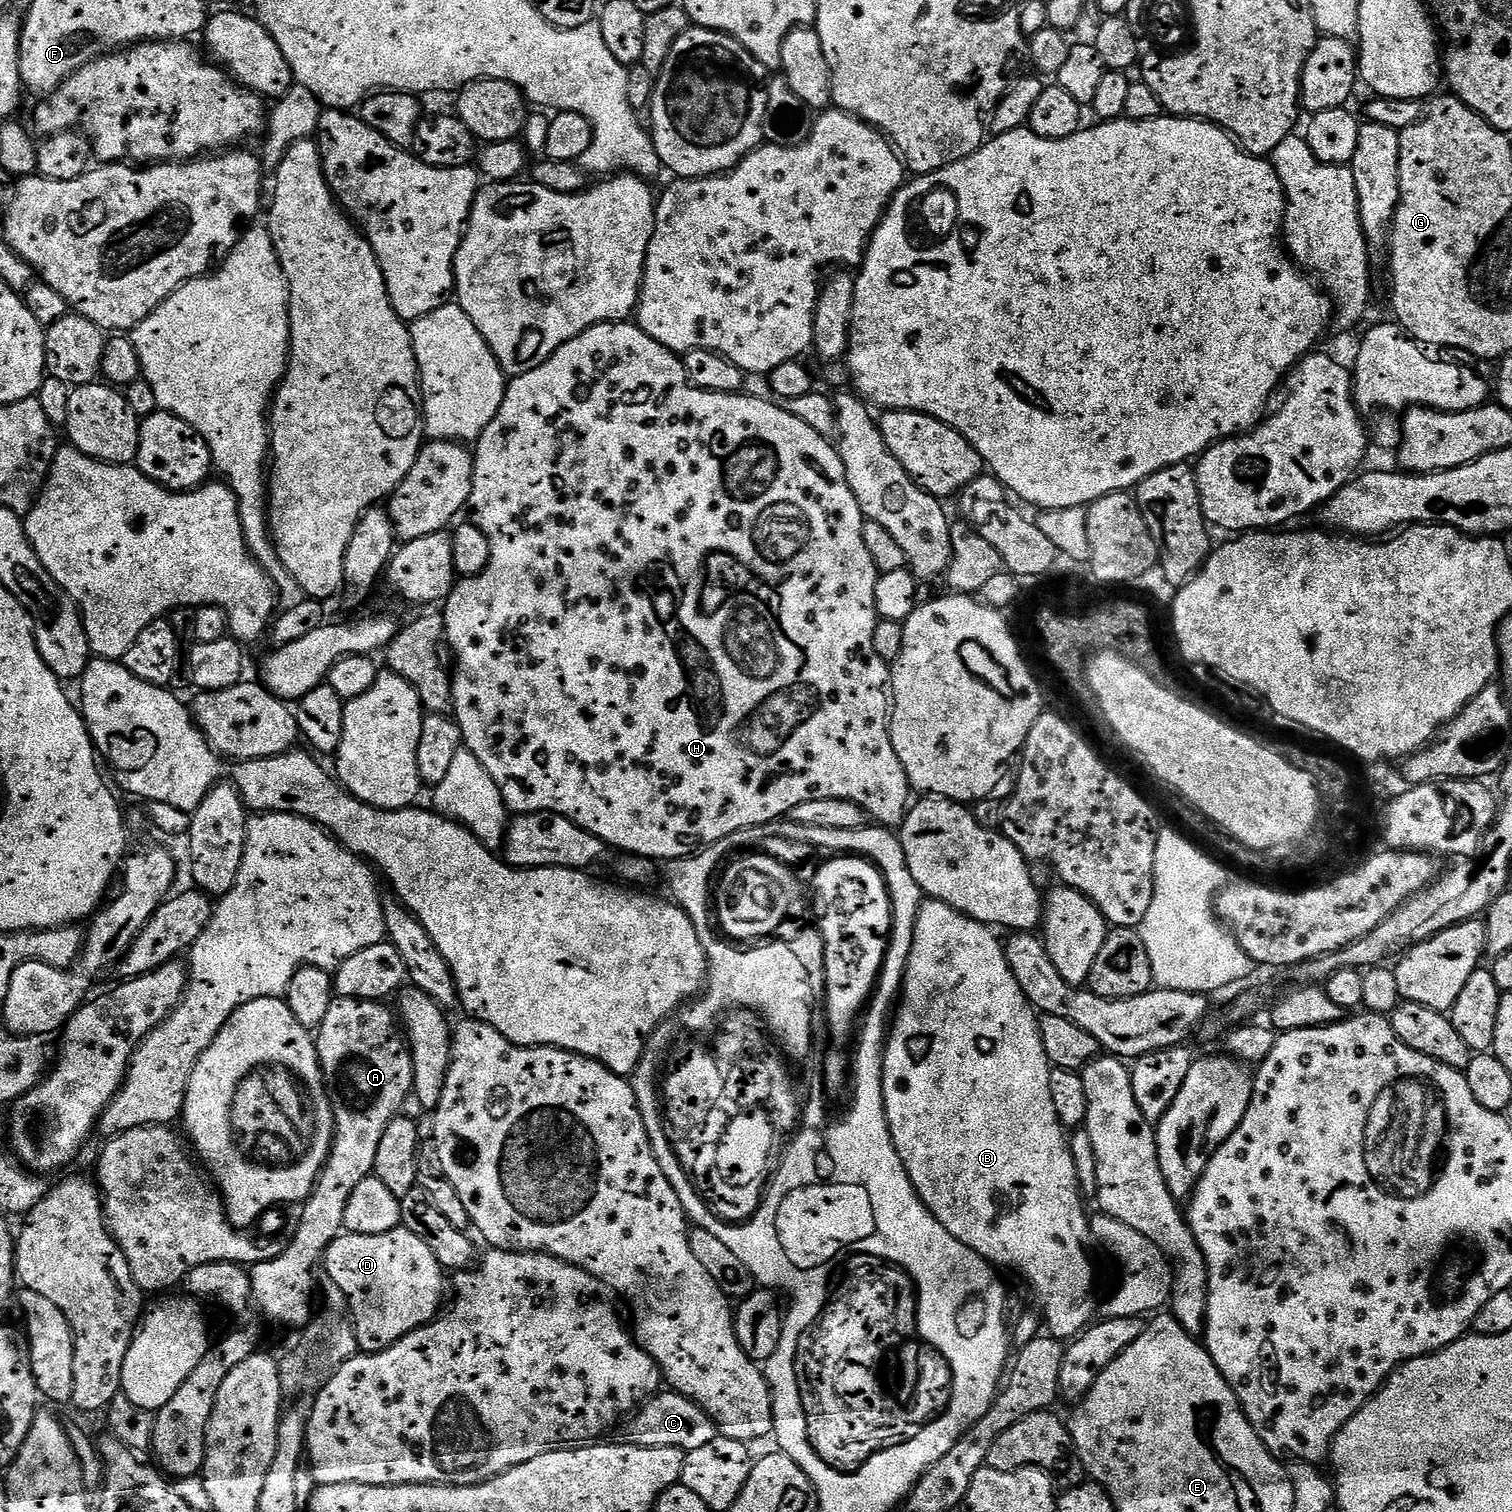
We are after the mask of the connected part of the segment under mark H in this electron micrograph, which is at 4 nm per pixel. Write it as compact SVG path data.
M609 322L609 323L607 323L607 324L595 324L595 326L593 326L593 328L587 328L587 330L586 330L586 331L584 331L584 332L583 332L583 333L582 333L582 334L578 334L578 335L577 335L577 336L575 336L575 337L574 337L574 338L570 338L570 342L566 342L566 343L565 343L565 344L564 344L564 345L562 345L562 346L561 346L561 348L559 348L559 350L557 350L557 352L556 352L556 353L554 353L554 355L553 355L553 356L551 356L551 357L550 357L550 358L549 358L549 359L548 359L548 360L547 360L547 361L546 361L546 362L542 362L542 366L538 366L538 367L537 367L537 368L535 368L535 369L534 369L534 370L530 370L530 371L529 371L529 372L524 372L524 373L522 373L522 374L521 374L521 376L512 376L512 377L511 377L511 379L509 379L509 380L508 380L508 381L507 381L507 384L506 384L506 387L505 387L505 389L504 389L504 397L503 397L503 398L502 398L502 406L501 406L501 407L500 407L500 409L499 409L499 410L498 410L498 414L494 414L494 422L490 422L490 426L486 426L486 430L485 430L485 431L484 431L484 433L482 433L482 435L481 435L481 436L480 436L480 439L479 439L479 440L477 440L477 441L475 441L475 444L474 444L474 474L473 474L473 475L472 475L472 493L471 493L471 494L470 494L470 498L469 498L469 499L468 499L468 508L469 508L469 509L470 509L470 513L471 513L471 512L472 512L472 516L470 516L470 520L471 520L471 523L474 523L474 524L476 524L476 525L478 525L478 526L479 526L479 528L480 528L480 529L481 529L481 530L482 530L482 534L486 534L486 538L490 538L490 562L489 562L489 563L488 563L488 565L487 565L487 566L486 566L486 570L482 570L482 574L478 574L478 575L477 575L477 576L466 576L466 577L463 577L463 578L460 578L460 579L457 579L457 581L456 581L456 584L455 584L455 586L453 586L453 588L452 588L452 592L451 592L451 594L450 594L450 595L448 595L448 599L447 599L447 600L445 600L445 601L443 601L443 604L442 604L442 611L443 611L443 614L444 614L444 635L445 635L445 637L446 637L446 644L447 644L447 647L449 647L449 646L450 646L450 647L452 647L452 648L453 648L453 650L454 650L454 651L456 651L456 664L457 664L457 666L458 666L458 667L460 667L460 673L458 673L458 674L457 674L457 673L455 673L455 676L454 676L454 679L453 679L453 681L452 681L452 707L453 707L453 709L454 709L454 719L455 719L455 720L456 720L456 721L457 721L457 722L458 722L458 726L459 726L459 727L460 727L460 729L461 729L461 730L462 730L462 734L463 734L463 735L464 735L464 748L465 748L465 749L467 749L467 751L470 751L470 752L472 752L472 753L473 753L473 754L474 754L474 758L478 758L478 762L479 762L479 763L480 763L480 765L481 765L481 766L483 766L483 767L484 767L484 768L485 768L485 770L486 770L486 771L488 771L488 773L489 773L489 774L490 774L490 778L494 778L494 782L495 782L495 783L496 783L496 785L497 785L497 786L498 786L498 790L499 790L499 791L500 791L500 793L501 793L501 794L502 794L502 798L503 798L503 799L504 799L504 805L505 805L505 806L506 806L506 807L507 807L507 808L508 808L508 809L509 809L509 810L511 810L511 811L512 811L512 812L513 812L513 813L516 813L516 814L527 814L527 813L529 813L529 812L553 812L553 813L554 813L554 814L558 814L558 815L559 815L559 816L565 816L565 817L566 817L566 818L570 818L570 822L574 822L574 823L575 823L575 824L577 824L577 825L578 825L578 826L582 826L582 830L586 830L586 831L587 831L587 832L589 832L589 833L590 833L590 834L594 834L594 835L595 835L595 836L597 836L597 837L598 837L598 838L599 838L599 839L600 839L600 841L601 841L601 842L602 842L602 843L604 843L604 844L605 844L605 845L606 845L606 846L607 846L607 847L608 847L608 848L609 848L609 849L612 849L612 848L621 848L621 849L620 849L620 850L619 850L619 851L620 851L620 852L621 852L621 853L624 853L624 854L631 854L631 855L634 855L634 856L647 856L647 857L648 857L648 859L649 859L649 860L651 860L651 861L653 861L653 862L661 862L661 861L660 861L660 860L664 860L664 861L663 861L663 862L671 862L671 861L674 861L674 860L681 860L681 858L682 858L682 857L684 857L684 856L690 856L690 855L692 855L692 853L693 853L693 852L695 852L695 851L697 851L697 849L699 849L699 848L700 848L700 847L701 847L701 846L707 846L707 845L709 845L709 844L713 844L713 843L714 843L714 842L718 842L718 841L719 841L719 840L721 840L721 839L722 839L722 838L726 838L726 837L727 837L727 836L729 836L729 835L730 835L730 834L734 834L734 833L735 833L735 832L737 832L737 831L738 831L738 830L742 830L742 829L743 829L743 828L753 828L753 827L754 827L754 826L758 826L758 825L759 825L759 824L770 824L770 823L773 823L773 822L775 822L775 821L777 821L777 820L779 820L779 819L781 819L781 818L784 818L784 817L787 817L787 816L788 816L788 815L789 815L789 814L790 814L790 813L792 813L792 811L793 811L793 810L794 810L794 806L802 806L802 802L814 802L814 798L838 798L838 799L839 799L839 800L849 800L849 801L850 801L850 802L854 802L854 803L855 803L855 804L857 804L857 805L858 805L858 806L862 806L862 807L863 807L863 808L864 808L864 810L865 810L865 813L867 813L867 815L868 815L868 816L869 816L869 817L871 817L871 819L872 819L872 816L873 816L873 818L874 818L874 819L876 819L876 820L873 820L873 821L875 821L875 823L876 823L876 824L877 824L877 825L880 825L880 826L883 826L883 827L885 827L885 828L887 828L887 829L889 829L889 830L896 830L896 829L899 829L899 827L900 827L900 825L901 825L901 824L903 824L903 822L904 822L904 817L905 817L905 815L906 815L906 809L907 809L907 808L908 808L908 807L909 807L909 804L910 804L910 799L909 799L909 800L908 800L908 792L909 792L909 793L910 793L910 785L909 785L909 782L908 782L908 775L907 775L907 774L906 774L906 770L905 770L905 769L904 769L904 767L903 767L903 766L902 766L902 762L898 762L898 754L894 754L894 742L893 742L893 741L892 741L892 730L891 730L891 727L890 727L890 665L889 665L889 664L888 664L888 663L886 663L886 662L885 662L885 660L883 660L883 659L882 659L882 658L878 658L878 653L877 653L877 652L876 652L876 651L875 651L875 650L874 650L874 630L875 630L875 629L876 629L876 625L877 625L877 623L878 623L878 617L877 617L877 614L876 614L876 603L875 603L875 602L874 602L874 586L875 586L875 585L876 585L876 577L877 577L877 575L878 575L878 573L877 573L877 570L876 570L876 567L875 567L875 566L874 566L874 558L870 558L870 553L868 553L868 552L867 552L867 551L866 551L866 542L862 542L862 530L863 530L863 529L864 529L864 521L865 521L865 519L864 519L864 515L863 515L863 514L862 514L862 510L861 510L861 509L860 509L860 507L859 507L859 506L858 506L858 502L857 502L857 501L856 501L856 499L855 499L855 498L854 498L854 494L853 494L853 493L852 493L852 491L851 491L851 490L850 490L850 486L849 486L849 485L848 485L848 483L847 483L847 482L846 482L846 470L845 470L845 469L844 469L844 467L843 467L843 466L842 466L842 458L841 458L841 457L840 457L840 454L839 454L839 451L837 451L837 449L836 449L836 448L835 448L835 447L834 447L834 444L833 444L833 441L832 441L832 440L831 440L831 439L829 439L829 437L826 437L826 436L823 436L823 435L822 435L822 434L820 434L820 433L818 433L818 431L817 431L817 430L814 430L814 429L811 429L811 428L810 428L810 426L809 426L809 425L807 425L807 424L806 424L806 422L804 422L804 421L802 421L802 419L801 419L801 418L798 418L798 417L795 417L795 416L794 416L794 414L792 414L792 413L788 413L788 412L787 412L787 411L786 411L786 409L785 409L785 408L784 408L784 407L783 407L783 406L781 406L781 405L780 405L780 404L779 404L779 403L776 403L776 402L773 402L773 401L762 401L762 400L759 400L759 399L758 399L758 398L756 398L756 397L752 397L752 396L747 396L747 395L745 395L745 394L737 394L737 393L735 393L735 392L711 392L711 391L710 391L710 390L706 390L706 389L705 389L705 388L699 388L699 387L698 387L698 386L694 386L694 385L693 385L693 384L691 384L691 382L690 382L690 381L689 381L689 380L688 380L688 375L687 375L687 374L686 374L686 370L685 370L685 369L684 369L684 361L683 361L683 359L681 359L681 357L680 357L680 356L679 356L679 355L677 355L677 353L675 353L675 352L672 352L672 351L671 351L671 350L669 350L669 349L668 349L668 348L667 348L667 347L666 347L666 346L662 346L662 345L661 345L661 344L659 344L659 343L658 343L658 342L654 342L654 338L650 338L650 334L646 334L646 333L645 333L645 332L643 332L643 330L641 330L641 329L640 329L640 328L639 328L639 326L637 326L637 325L636 325L636 324L635 324L635 323L632 323L632 322Z

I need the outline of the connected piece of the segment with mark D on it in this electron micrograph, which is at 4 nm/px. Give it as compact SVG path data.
M402 1226L377 1236L337 1236L336 1241L324 1252L322 1268L328 1271L327 1279L332 1280L334 1286L338 1286L338 1290L342 1290L348 1299L347 1311L352 1312L350 1320L355 1327L356 1346L361 1353L384 1352L394 1346L394 1342L406 1338L406 1334L435 1320L441 1311L440 1299L444 1296L444 1288L446 1292L445 1269L440 1267L438 1258L434 1258L434 1253L426 1247L426 1242Z

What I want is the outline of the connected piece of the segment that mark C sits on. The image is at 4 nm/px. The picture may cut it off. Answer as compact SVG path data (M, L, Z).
M661 1390L651 1400L640 1405L627 1424L627 1443L643 1448L670 1446L680 1448L686 1454L698 1450L701 1446L707 1446L709 1442L714 1442L714 1438L718 1435L714 1418L710 1418L710 1414L702 1410L702 1406L698 1406L681 1392L671 1390Z

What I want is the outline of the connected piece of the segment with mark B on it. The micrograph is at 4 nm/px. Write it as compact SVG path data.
M925 899L918 910L918 918L914 922L914 938L910 946L910 958L908 965L904 971L904 982L902 985L902 1000L904 996L904 1005L897 1007L894 1012L894 1019L890 1024L890 1031L886 1036L884 1046L884 1109L886 1110L886 1118L890 1126L890 1134L892 1141L896 1147L898 1158L902 1158L902 1166L906 1170L906 1174L910 1178L910 1182L914 1186L914 1190L918 1194L918 1198L930 1210L930 1214L934 1214L934 1218L938 1218L938 1222L942 1222L942 1226L946 1226L946 1230L950 1230L950 1234L954 1234L954 1238L958 1238L958 1242L962 1242L966 1246L970 1246L970 1250L974 1250L978 1254L982 1254L982 1258L986 1258L994 1266L1004 1268L1017 1268L1030 1283L1036 1287L1036 1296L1040 1299L1040 1308L1044 1311L1044 1320L1048 1323L1047 1331L1055 1336L1061 1342L1071 1341L1080 1335L1085 1328L1093 1323L1094 1317L1098 1312L1098 1300L1092 1297L1092 1283L1096 1280L1096 1272L1092 1269L1092 1256L1088 1253L1088 1243L1093 1243L1094 1237L1090 1227L1089 1217L1084 1217L1084 1200L1082 1189L1078 1182L1078 1174L1074 1166L1074 1158L1072 1157L1072 1149L1070 1147L1069 1137L1066 1135L1065 1129L1060 1126L1060 1119L1054 1110L1054 1102L1050 1102L1050 1074L1053 1067L1046 1058L1046 1050L1042 1046L1042 1038L1040 1037L1040 1021L1035 1008L1029 1004L1028 999L1022 994L1022 986L1018 986L1018 978L1014 978L1014 974L1010 970L1010 966L1006 962L1006 954L1004 953L1004 944L992 932L984 920L975 920L966 914L962 914L958 910L954 910L946 902L941 900Z

